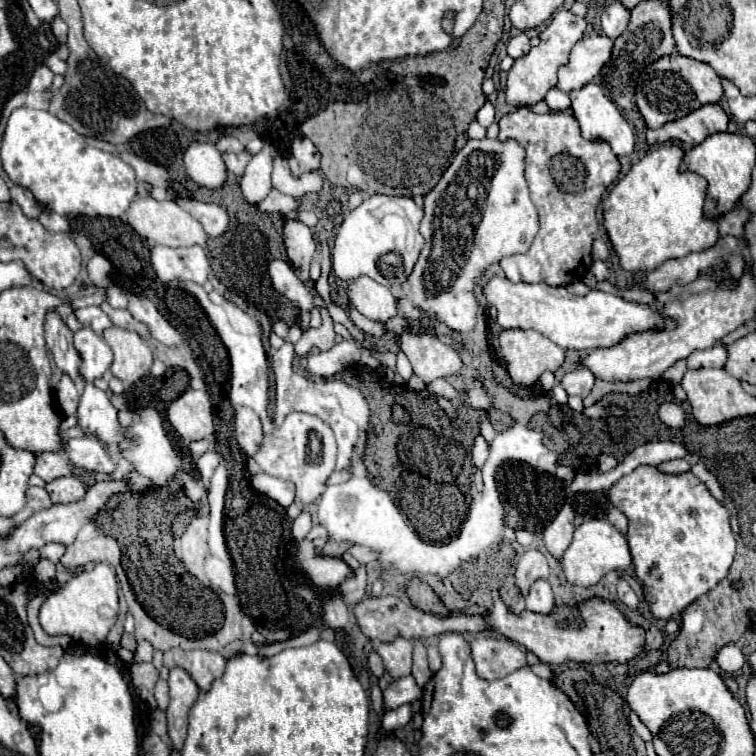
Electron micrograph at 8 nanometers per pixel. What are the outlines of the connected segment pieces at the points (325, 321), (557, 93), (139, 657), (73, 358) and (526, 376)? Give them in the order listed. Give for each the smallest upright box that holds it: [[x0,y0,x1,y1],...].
[[294,308,336,358],[544,88,570,110],[134,640,154,662],[44,310,84,384],[498,330,566,386]]

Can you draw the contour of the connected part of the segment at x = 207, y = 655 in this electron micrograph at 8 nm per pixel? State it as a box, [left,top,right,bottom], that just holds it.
[164,648,226,690]

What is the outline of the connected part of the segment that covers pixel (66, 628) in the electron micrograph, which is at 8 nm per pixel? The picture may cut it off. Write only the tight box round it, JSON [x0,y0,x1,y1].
[40,564,118,646]

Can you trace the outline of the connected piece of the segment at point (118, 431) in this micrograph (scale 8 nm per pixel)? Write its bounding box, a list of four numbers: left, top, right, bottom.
[78,384,126,446]

